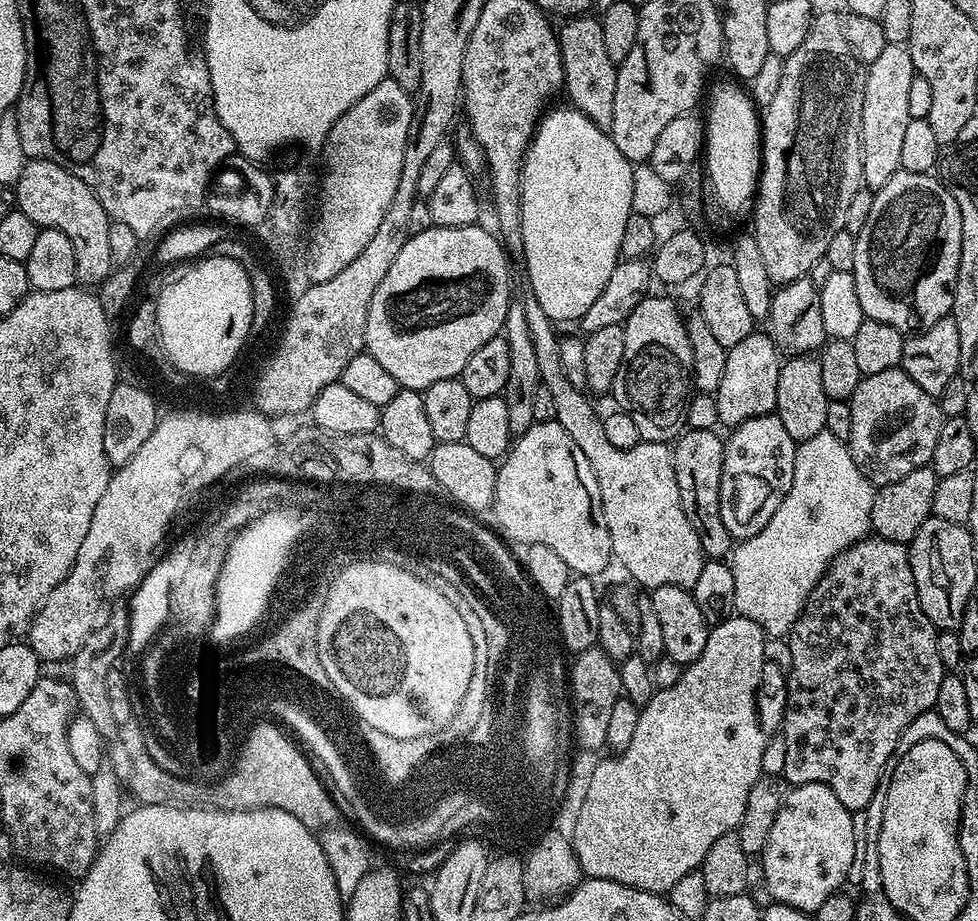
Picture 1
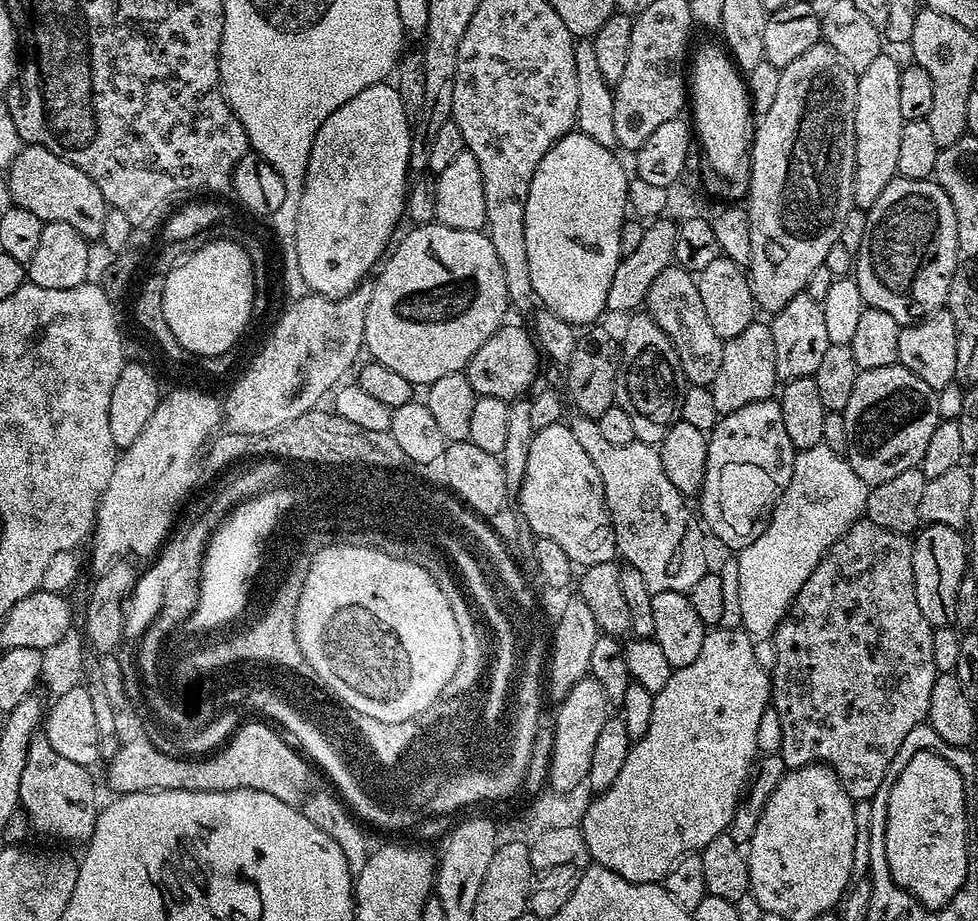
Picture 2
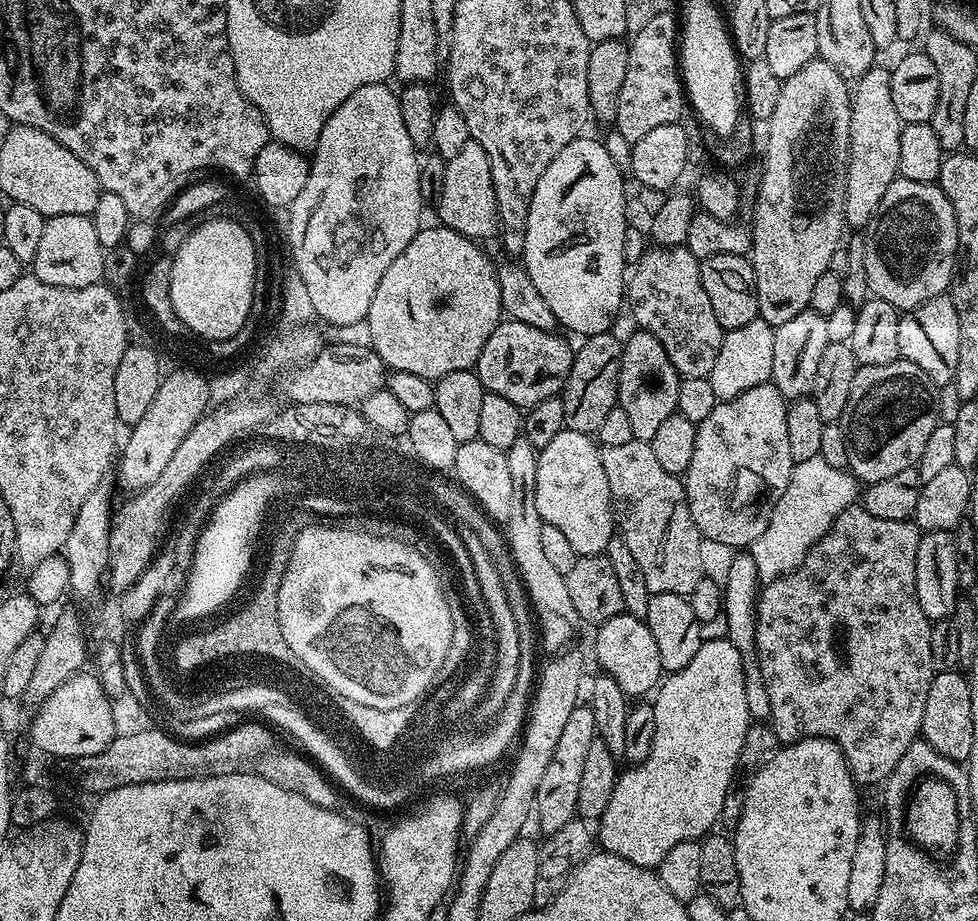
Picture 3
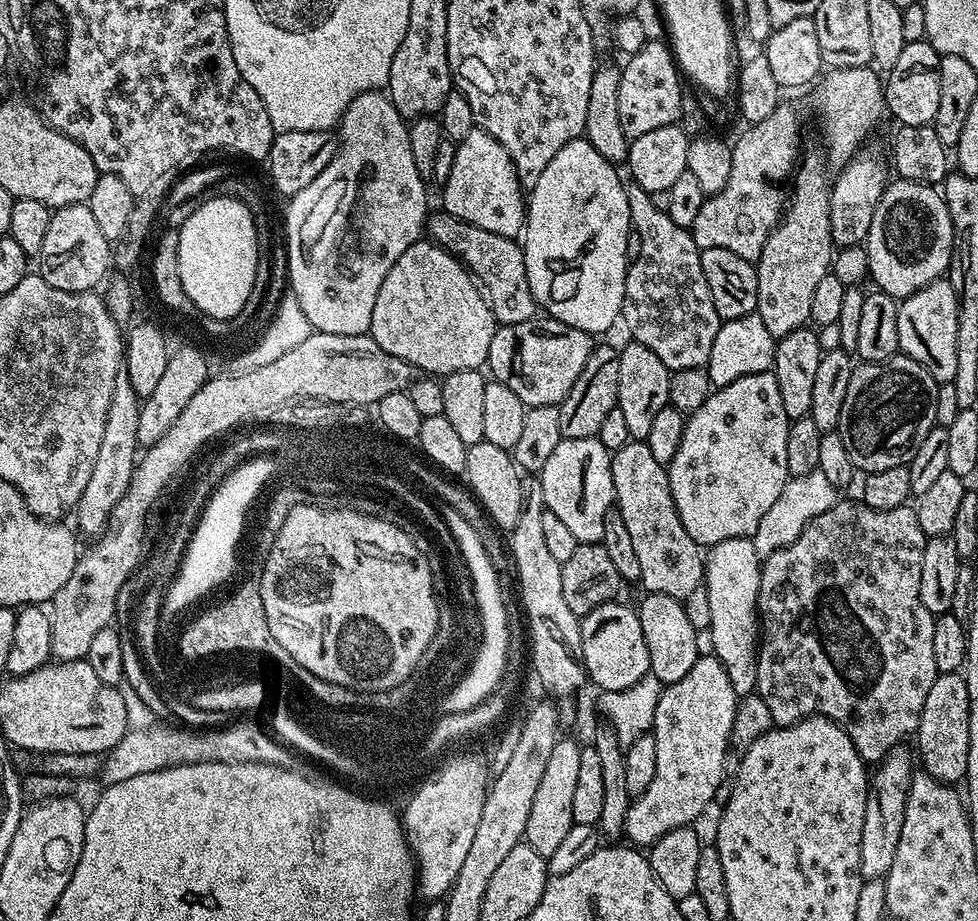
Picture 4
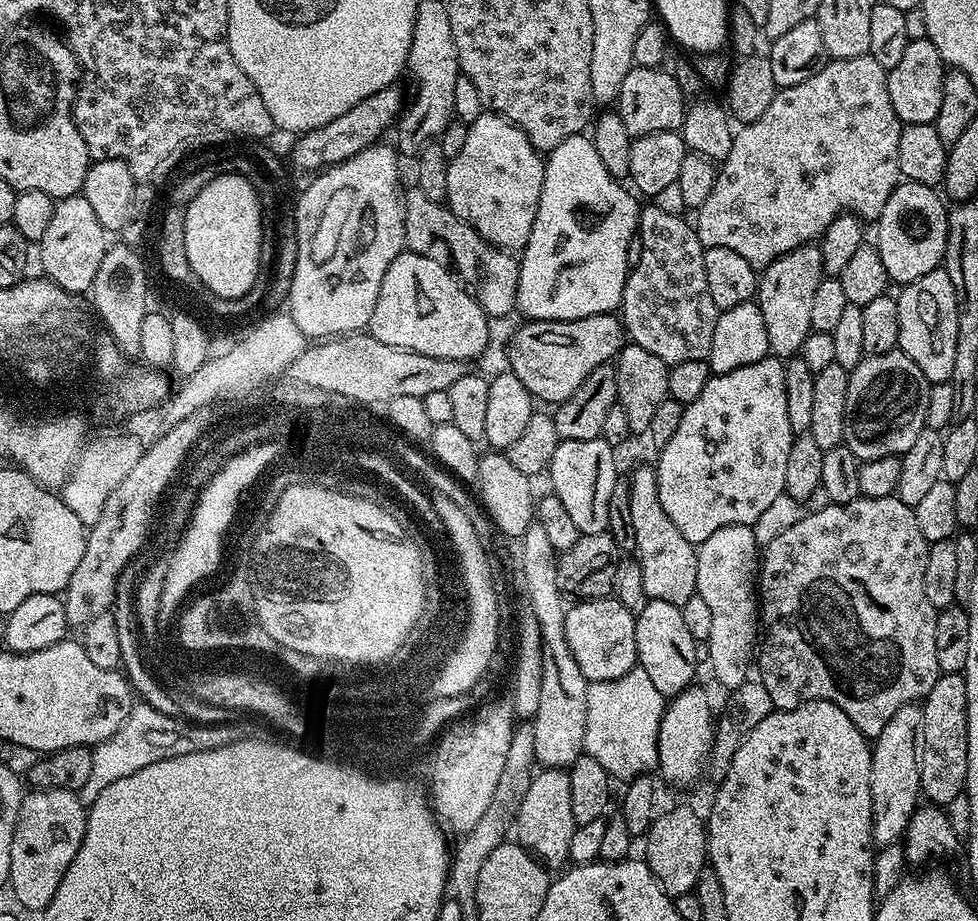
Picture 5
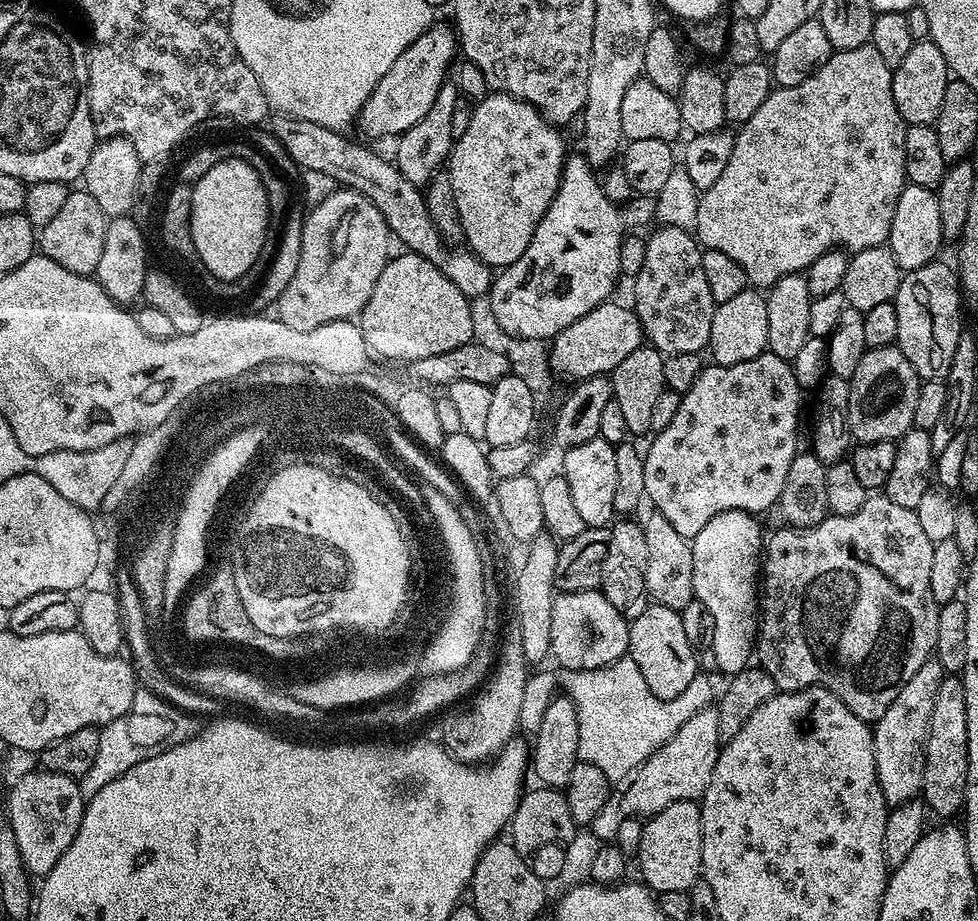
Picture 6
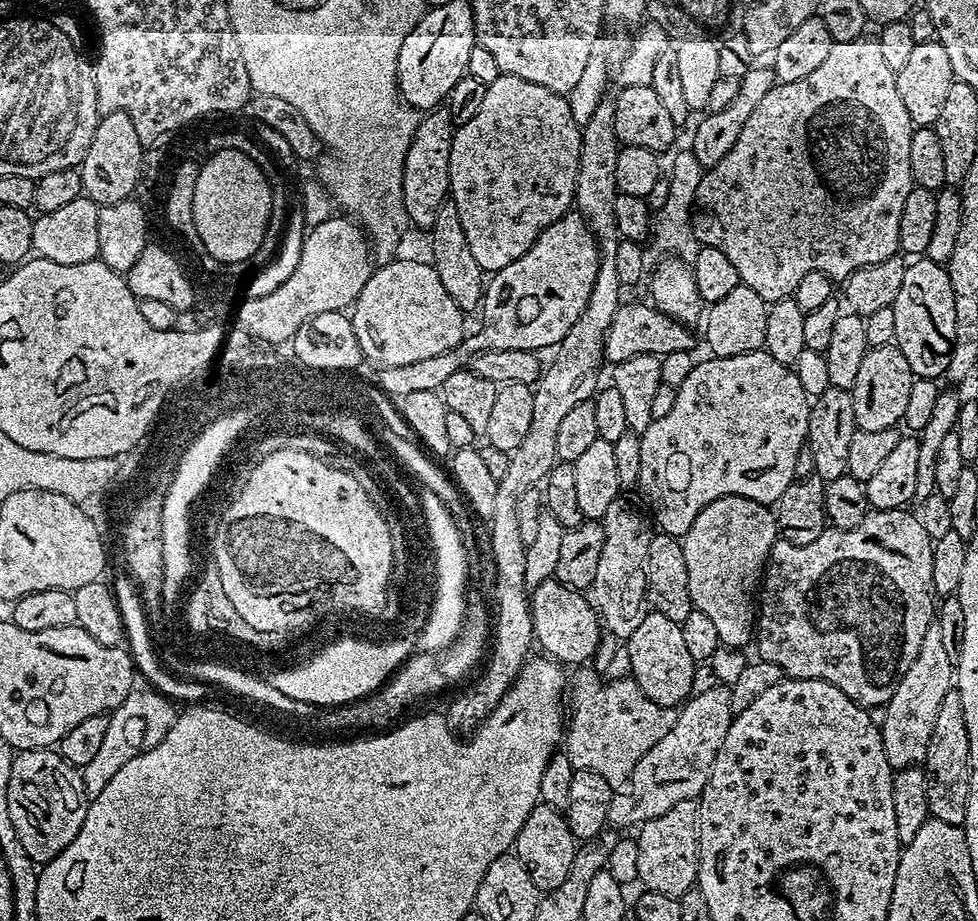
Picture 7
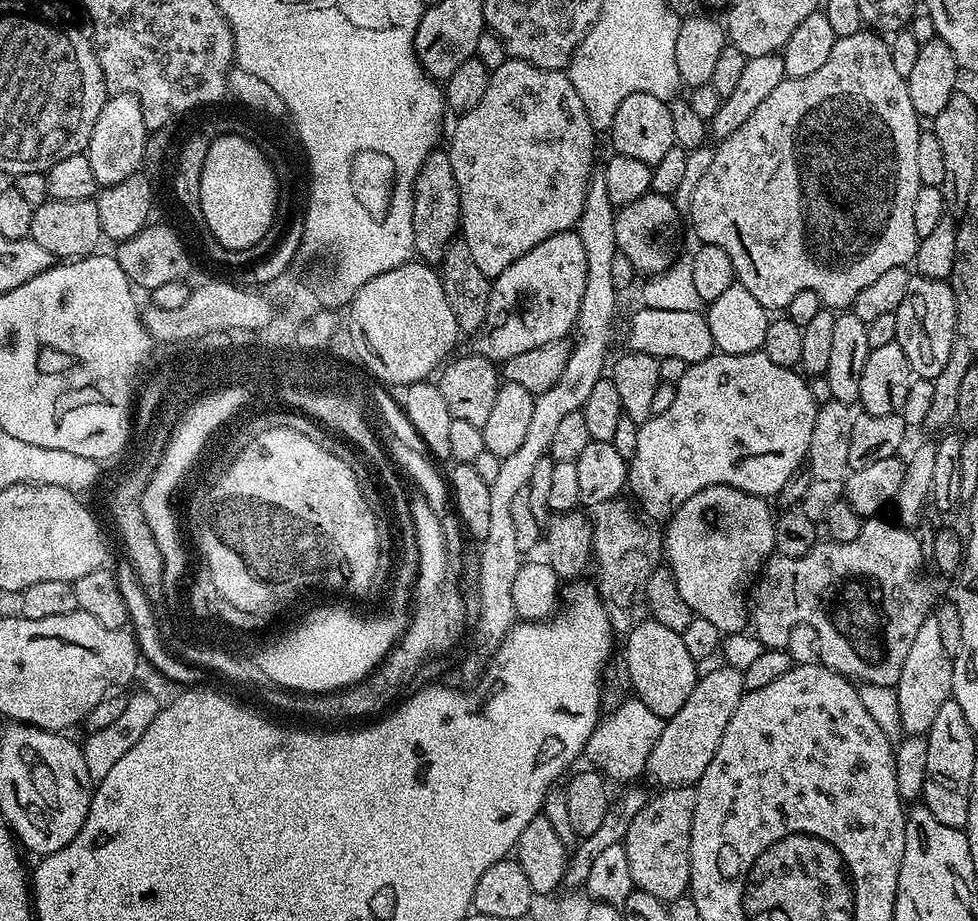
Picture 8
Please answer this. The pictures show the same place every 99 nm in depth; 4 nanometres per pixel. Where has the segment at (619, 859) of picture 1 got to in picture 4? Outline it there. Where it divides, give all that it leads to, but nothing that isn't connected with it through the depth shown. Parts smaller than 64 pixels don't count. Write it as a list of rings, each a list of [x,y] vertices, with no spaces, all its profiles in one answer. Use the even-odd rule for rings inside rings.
[[[714,654],[707,655],[697,655],[690,671],[678,678],[678,682],[667,685],[658,698],[650,731],[658,746],[654,778],[650,781],[649,788],[633,799],[624,823],[624,836],[632,839],[629,841],[633,845],[650,846],[658,842],[662,834],[670,834],[670,830],[695,825],[695,820],[707,810],[708,803],[715,798],[716,791],[724,780],[724,763],[728,760],[728,752],[730,753],[734,710],[738,697],[734,686],[730,686],[726,666],[722,666],[722,662]]]

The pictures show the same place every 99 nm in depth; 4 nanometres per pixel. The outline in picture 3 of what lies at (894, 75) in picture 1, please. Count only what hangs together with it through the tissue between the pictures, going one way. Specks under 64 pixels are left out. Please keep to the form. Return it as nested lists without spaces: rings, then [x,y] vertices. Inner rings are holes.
[[[874,66],[855,81],[850,114],[850,150],[846,170],[844,223],[849,229],[864,230],[878,210],[878,202],[898,179],[898,153],[902,151],[902,127],[898,110],[890,99],[890,71]]]

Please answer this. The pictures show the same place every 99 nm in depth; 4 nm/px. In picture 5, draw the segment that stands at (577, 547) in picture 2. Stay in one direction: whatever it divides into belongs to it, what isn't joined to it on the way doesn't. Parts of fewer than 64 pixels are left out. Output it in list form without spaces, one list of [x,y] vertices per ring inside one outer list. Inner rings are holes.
[[[603,438],[595,440],[561,440],[554,458],[548,465],[547,475],[552,475],[551,491],[566,506],[574,526],[585,536],[605,531],[608,526],[610,494],[614,494],[614,482],[618,479],[613,445]]]

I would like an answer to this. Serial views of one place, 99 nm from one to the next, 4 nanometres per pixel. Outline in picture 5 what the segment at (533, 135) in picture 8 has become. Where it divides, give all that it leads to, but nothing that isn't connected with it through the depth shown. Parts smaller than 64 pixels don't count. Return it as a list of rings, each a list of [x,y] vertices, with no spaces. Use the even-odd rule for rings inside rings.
[[[484,111],[473,124],[467,125],[466,142],[458,156],[449,159],[446,174],[447,205],[482,238],[505,250],[522,250],[534,230],[534,218],[542,198],[545,157],[536,151],[528,135],[504,116]]]

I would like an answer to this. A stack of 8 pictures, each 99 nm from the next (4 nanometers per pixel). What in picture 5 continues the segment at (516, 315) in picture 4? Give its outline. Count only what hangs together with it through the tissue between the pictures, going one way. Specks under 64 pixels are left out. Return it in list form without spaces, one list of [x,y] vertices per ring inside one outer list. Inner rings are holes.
[[[412,186],[409,188],[410,190],[408,192],[408,196],[406,192],[406,207],[404,210],[405,249],[407,249],[407,251],[409,252],[413,252],[414,254],[422,254],[426,258],[434,258],[434,262],[438,262],[442,266],[451,268],[452,271],[456,273],[457,280],[459,280],[460,283],[463,284],[464,287],[472,293],[472,297],[475,298],[478,303],[480,303],[480,305],[482,306],[482,310],[487,314],[487,316],[489,316],[489,318],[496,318],[496,316],[508,316],[511,314],[511,312],[514,312],[514,309],[516,308],[516,295],[518,294],[518,274],[520,273],[519,259],[517,259],[517,257],[513,255],[511,251],[499,248],[498,246],[494,246],[486,238],[482,238],[481,236],[479,236],[479,234],[474,230],[474,226],[470,226],[466,223],[465,220],[463,220],[462,218],[458,218],[458,214],[454,214],[451,208],[448,207],[447,203],[426,198],[426,194],[422,194],[422,190],[418,187]]]

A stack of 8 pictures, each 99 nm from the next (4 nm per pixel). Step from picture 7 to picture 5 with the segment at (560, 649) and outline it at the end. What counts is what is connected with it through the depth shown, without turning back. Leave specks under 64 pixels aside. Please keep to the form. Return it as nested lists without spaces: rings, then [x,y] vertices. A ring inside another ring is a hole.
[[[615,598],[582,600],[572,605],[564,614],[566,642],[578,670],[590,682],[618,679],[637,667],[636,618],[634,613]]]

